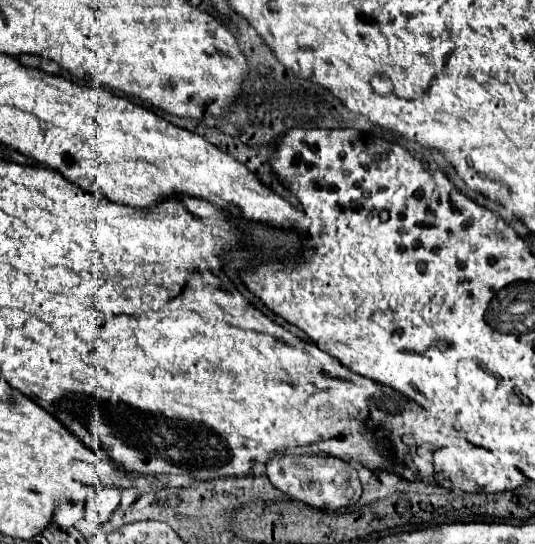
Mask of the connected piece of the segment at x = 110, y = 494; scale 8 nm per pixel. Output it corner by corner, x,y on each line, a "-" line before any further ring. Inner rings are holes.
102,488
102,492
98,492
94,498
92,512
96,512
98,522
104,524
110,520
112,512
116,510
118,504
120,504
120,490
118,488

